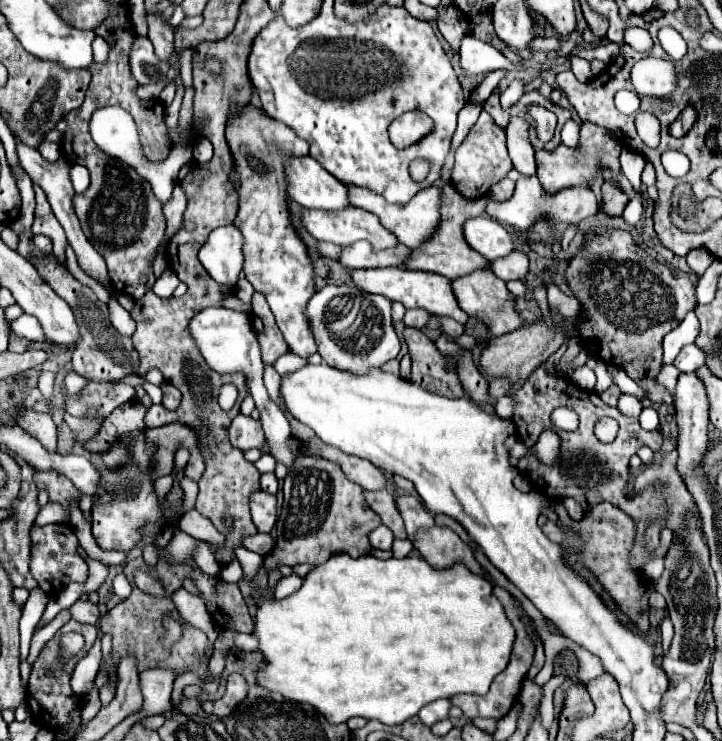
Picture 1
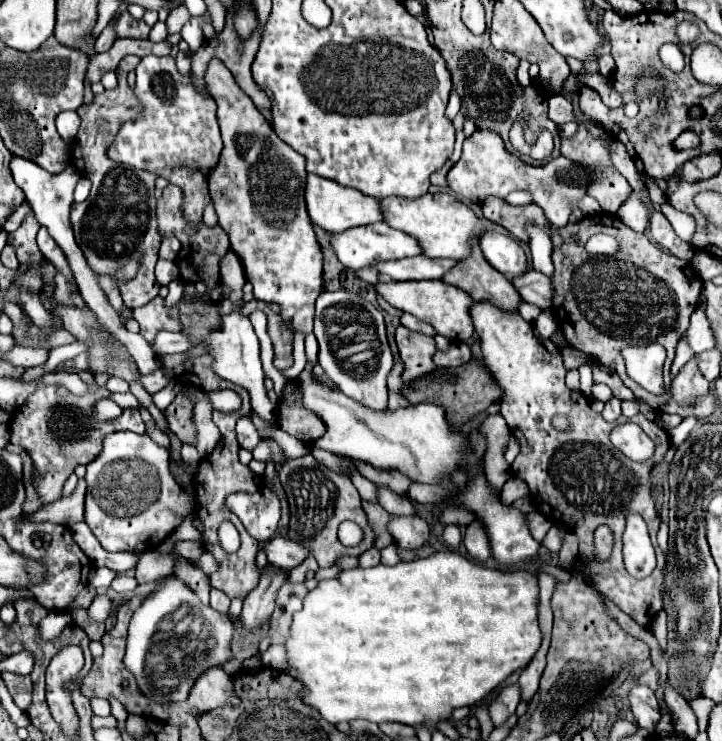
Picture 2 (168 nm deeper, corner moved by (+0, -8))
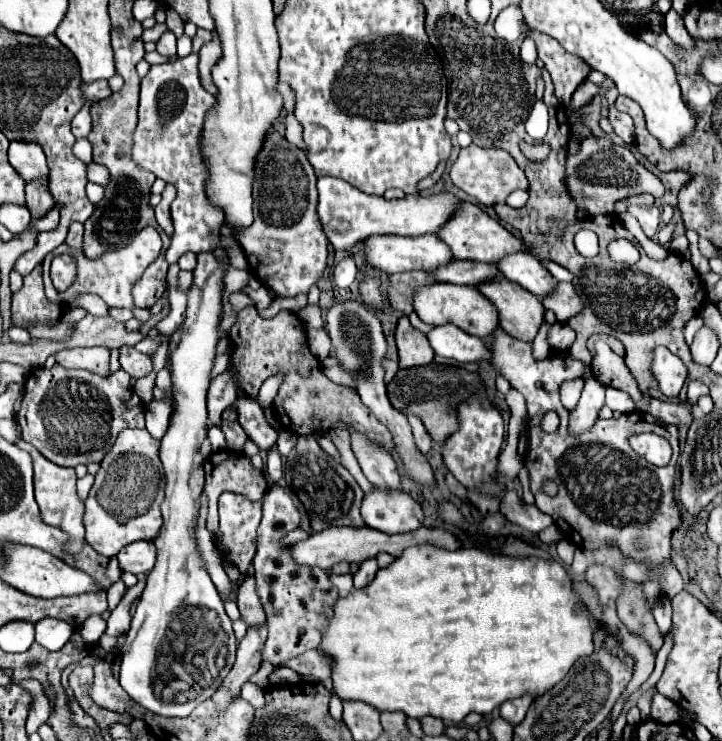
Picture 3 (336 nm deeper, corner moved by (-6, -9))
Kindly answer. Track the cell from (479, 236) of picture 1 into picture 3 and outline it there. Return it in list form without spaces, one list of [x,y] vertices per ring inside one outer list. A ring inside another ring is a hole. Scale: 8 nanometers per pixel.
[[[519,251],[513,255],[501,257],[495,265],[509,281],[519,283],[523,289],[531,291],[539,299],[549,295],[555,289],[555,279],[549,275],[543,263],[535,259],[531,253]]]

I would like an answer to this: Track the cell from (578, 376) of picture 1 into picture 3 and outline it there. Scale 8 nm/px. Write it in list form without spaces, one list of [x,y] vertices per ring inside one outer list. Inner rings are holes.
[[[609,386],[606,387],[605,405],[611,411],[621,411],[621,413],[631,413],[635,409],[635,403],[627,393]]]

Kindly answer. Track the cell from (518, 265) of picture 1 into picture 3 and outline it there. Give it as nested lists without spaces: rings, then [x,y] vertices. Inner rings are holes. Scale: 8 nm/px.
[[[557,283],[555,291],[541,299],[545,309],[551,309],[557,315],[557,321],[567,321],[571,315],[577,315],[581,311],[581,299],[575,293],[571,283]]]

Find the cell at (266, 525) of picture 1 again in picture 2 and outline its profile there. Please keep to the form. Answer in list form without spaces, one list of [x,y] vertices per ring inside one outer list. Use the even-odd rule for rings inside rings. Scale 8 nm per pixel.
[[[261,488],[255,494],[229,494],[229,498],[225,498],[225,508],[243,522],[245,530],[257,542],[271,540],[273,532],[277,530],[281,506],[279,498],[269,488]]]

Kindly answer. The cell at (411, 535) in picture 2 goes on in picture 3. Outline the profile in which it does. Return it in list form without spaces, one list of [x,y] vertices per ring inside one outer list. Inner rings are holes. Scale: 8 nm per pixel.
[[[373,489],[363,499],[361,515],[367,527],[389,535],[415,531],[423,527],[425,521],[421,505],[403,491]]]

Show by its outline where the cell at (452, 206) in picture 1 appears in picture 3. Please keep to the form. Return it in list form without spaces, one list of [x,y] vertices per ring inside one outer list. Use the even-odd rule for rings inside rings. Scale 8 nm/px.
[[[493,277],[489,283],[479,283],[477,291],[481,291],[497,307],[499,325],[511,337],[533,341],[545,313],[535,295],[527,293],[523,287],[505,277]]]

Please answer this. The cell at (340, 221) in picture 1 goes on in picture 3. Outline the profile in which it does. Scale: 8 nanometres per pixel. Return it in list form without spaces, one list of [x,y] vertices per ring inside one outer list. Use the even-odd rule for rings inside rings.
[[[433,233],[417,235],[417,237],[399,237],[399,235],[371,235],[365,241],[365,259],[369,265],[383,273],[401,273],[401,271],[413,271],[413,269],[435,269],[441,263],[447,263],[453,259],[451,251],[447,251],[447,245],[435,237]]]

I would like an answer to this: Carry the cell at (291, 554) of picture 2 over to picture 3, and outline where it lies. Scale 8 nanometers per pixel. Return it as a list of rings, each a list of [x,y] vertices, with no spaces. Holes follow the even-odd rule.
[[[331,527],[331,529],[325,529],[321,533],[313,533],[305,541],[299,541],[299,543],[291,545],[291,557],[299,565],[311,565],[311,567],[315,565],[315,567],[321,567],[321,569],[329,569],[333,563],[339,563],[339,561],[361,563],[369,557],[375,557],[381,551],[391,553],[393,557],[399,557],[407,547],[413,547],[413,545],[433,545],[433,547],[449,549],[449,551],[459,549],[459,541],[449,531],[437,529],[437,527],[433,527],[433,529],[421,527],[419,531],[411,531],[411,533],[403,533],[403,535],[387,535],[387,533],[369,529],[369,527],[363,527],[363,529]]]

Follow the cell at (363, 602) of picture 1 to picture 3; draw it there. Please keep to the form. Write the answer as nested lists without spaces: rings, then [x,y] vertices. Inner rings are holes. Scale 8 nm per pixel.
[[[411,547],[403,551],[399,559],[395,559],[387,569],[379,569],[375,579],[363,587],[349,591],[347,597],[335,599],[331,605],[331,615],[327,617],[327,629],[323,631],[323,639],[317,651],[329,659],[331,665],[331,679],[333,679],[333,693],[341,701],[363,701],[375,707],[379,713],[383,711],[403,711],[407,717],[423,719],[423,717],[437,717],[451,723],[461,723],[471,711],[475,713],[491,713],[507,699],[521,697],[529,693],[533,697],[549,691],[567,671],[571,669],[573,661],[581,655],[589,655],[593,651],[593,635],[591,635],[591,621],[583,615],[575,615],[575,605],[579,597],[571,589],[571,581],[567,581],[567,571],[561,563],[553,561],[547,563],[543,559],[515,559],[503,555],[489,555],[479,549],[457,549],[457,551],[443,551],[435,547]]]

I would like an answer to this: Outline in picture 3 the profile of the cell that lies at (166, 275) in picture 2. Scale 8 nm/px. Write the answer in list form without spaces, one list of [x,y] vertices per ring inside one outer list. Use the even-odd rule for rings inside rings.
[[[199,53],[173,63],[151,65],[149,73],[141,79],[139,123],[131,135],[131,159],[139,167],[161,177],[165,183],[177,187],[177,199],[171,203],[175,233],[171,247],[165,253],[169,265],[177,263],[187,251],[201,253],[219,247],[223,211],[207,197],[207,165],[201,155],[203,123],[211,107],[215,107],[215,97],[207,93],[199,81]]]

